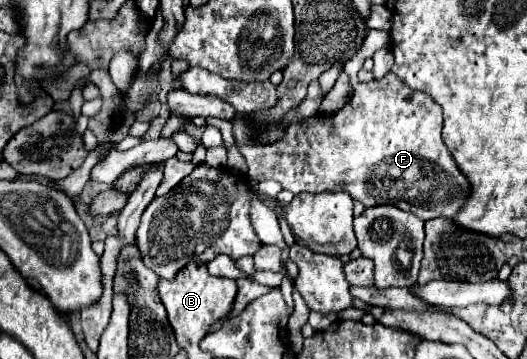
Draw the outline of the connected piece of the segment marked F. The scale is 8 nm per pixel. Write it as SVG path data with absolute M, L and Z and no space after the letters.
M369 31L359 55L345 63L355 93L333 117L317 115L305 123L293 123L287 127L283 139L271 145L239 147L249 165L249 179L279 181L283 189L295 195L303 191L347 191L365 207L395 205L415 213L423 221L455 217L467 203L467 197L471 197L471 183L463 177L441 139L443 113L439 105L427 93L405 87L393 73L387 73L379 81L357 81L357 71L363 67L367 55L387 45L387 31Z

